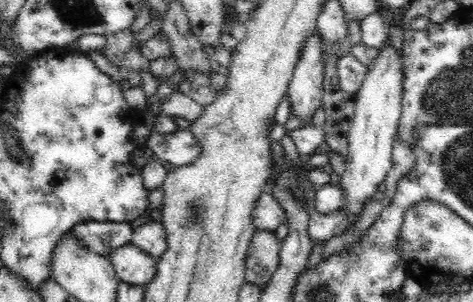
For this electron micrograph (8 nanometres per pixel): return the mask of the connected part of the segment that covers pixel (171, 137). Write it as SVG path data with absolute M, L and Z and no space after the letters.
M176 129L168 134L152 131L149 141L145 144L161 162L167 161L179 167L190 164L199 153L199 144L188 129Z

